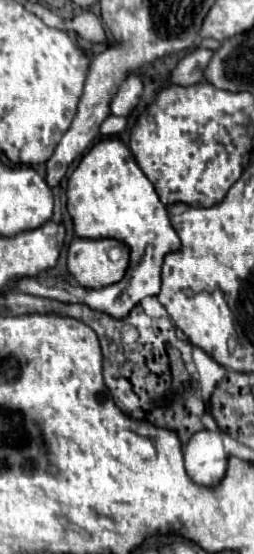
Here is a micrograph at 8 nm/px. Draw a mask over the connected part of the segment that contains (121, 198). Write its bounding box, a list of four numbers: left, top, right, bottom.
[17,139,181,319]

